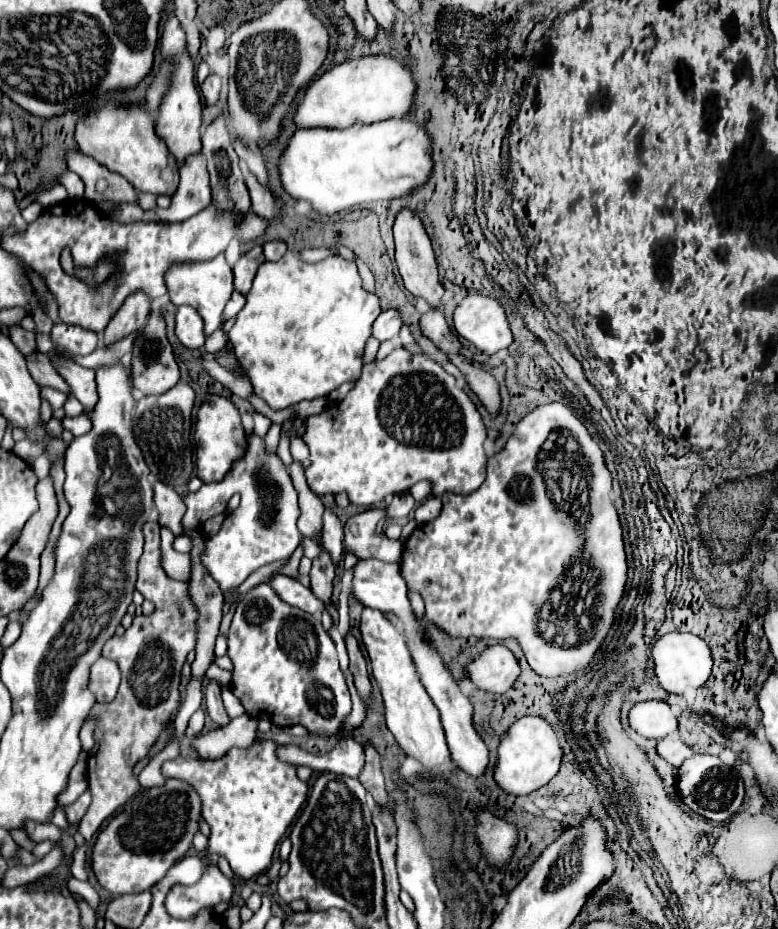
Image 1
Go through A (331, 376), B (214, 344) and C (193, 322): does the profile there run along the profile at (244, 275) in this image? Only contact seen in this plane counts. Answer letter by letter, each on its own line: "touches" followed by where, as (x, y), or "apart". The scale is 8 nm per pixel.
A: touches (254, 277)
B: apart
C: apart

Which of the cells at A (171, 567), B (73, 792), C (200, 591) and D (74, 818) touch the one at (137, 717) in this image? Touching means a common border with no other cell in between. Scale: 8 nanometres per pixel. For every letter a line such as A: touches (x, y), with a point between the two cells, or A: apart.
A: touches (162, 565)
B: touches (86, 773)
C: touches (195, 616)
D: touches (87, 808)

